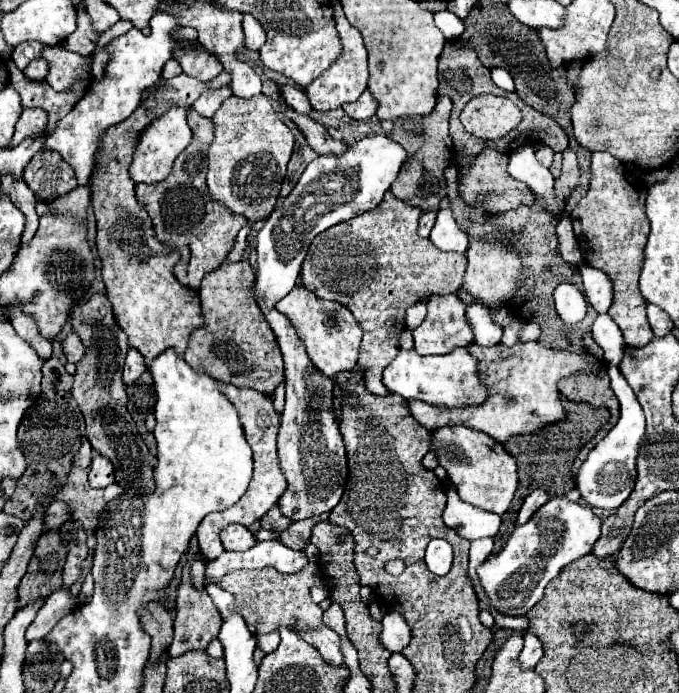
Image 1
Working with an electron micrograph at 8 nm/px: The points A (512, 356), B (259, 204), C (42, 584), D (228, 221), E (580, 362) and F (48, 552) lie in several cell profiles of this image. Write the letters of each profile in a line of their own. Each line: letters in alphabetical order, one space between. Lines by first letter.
A E
B
C F
D

